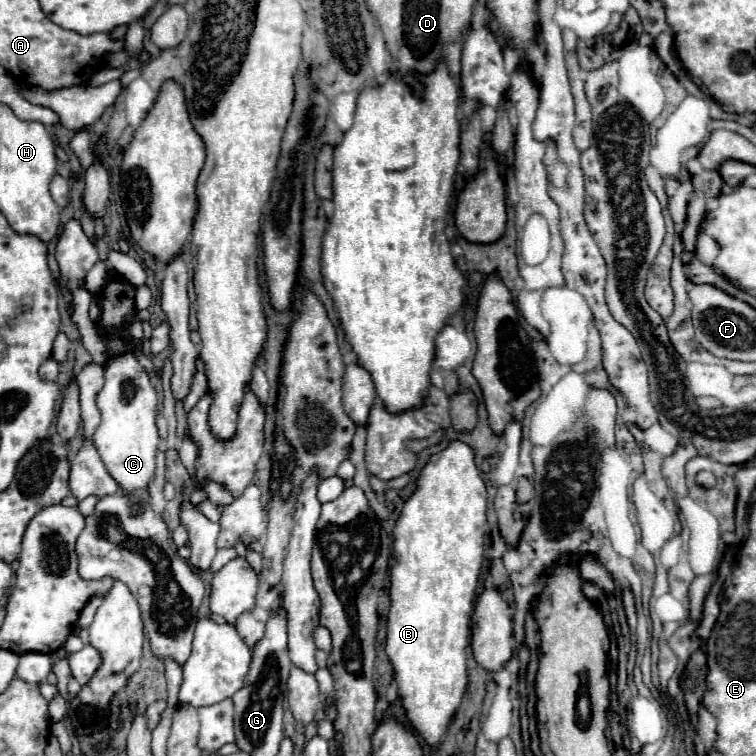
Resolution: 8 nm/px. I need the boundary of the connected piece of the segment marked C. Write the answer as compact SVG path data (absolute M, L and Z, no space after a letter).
M130 339L136 347L134 353L118 355L106 361L104 377L106 383L98 393L98 409L102 413L102 423L94 433L96 449L112 475L120 485L124 495L140 499L148 493L148 485L154 479L156 451L158 451L158 429L156 429L156 389L150 383L148 373L138 365L138 353L142 351L142 341Z

